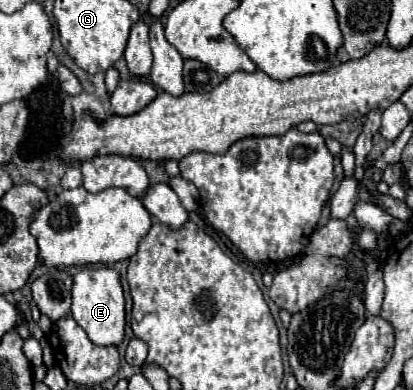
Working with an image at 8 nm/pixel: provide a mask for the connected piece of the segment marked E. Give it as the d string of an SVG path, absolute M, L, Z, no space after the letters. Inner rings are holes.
M86 267L74 275L72 285L72 317L88 333L94 345L120 345L124 339L124 295L120 285L120 275L110 267Z

